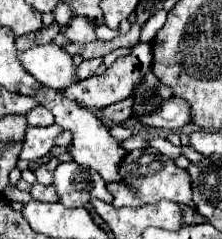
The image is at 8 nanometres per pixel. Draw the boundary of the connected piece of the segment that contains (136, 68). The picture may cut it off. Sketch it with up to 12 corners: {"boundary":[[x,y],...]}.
{"boundary":[[139,43],[103,75],[61,89],[81,107],[133,95],[151,69],[151,45]]}

